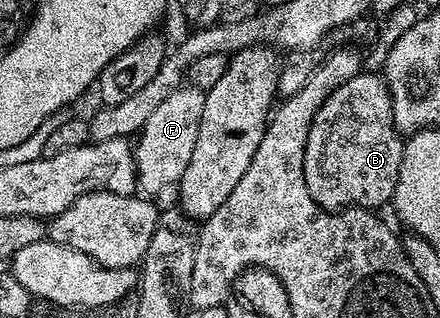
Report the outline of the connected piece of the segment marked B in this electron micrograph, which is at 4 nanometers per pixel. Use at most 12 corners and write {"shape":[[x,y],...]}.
{"shape":[[381,74],[320,105],[304,164],[326,211],[394,198],[403,136]]}

